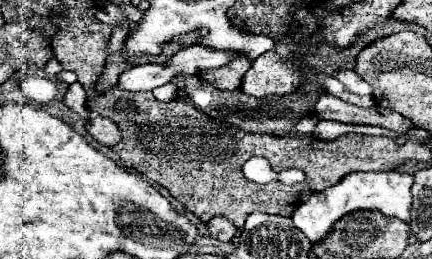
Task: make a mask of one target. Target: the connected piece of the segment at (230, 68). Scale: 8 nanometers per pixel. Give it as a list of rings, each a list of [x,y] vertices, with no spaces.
[[[235,57],[235,61],[231,61],[231,65],[223,65],[219,69],[207,69],[201,73],[201,77],[223,91],[235,91],[241,87],[241,79],[247,73],[251,61],[247,61],[245,57]]]

